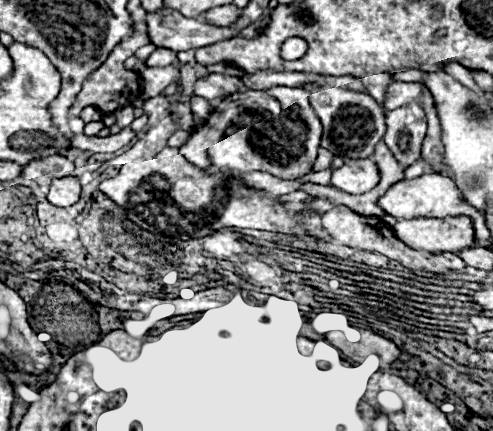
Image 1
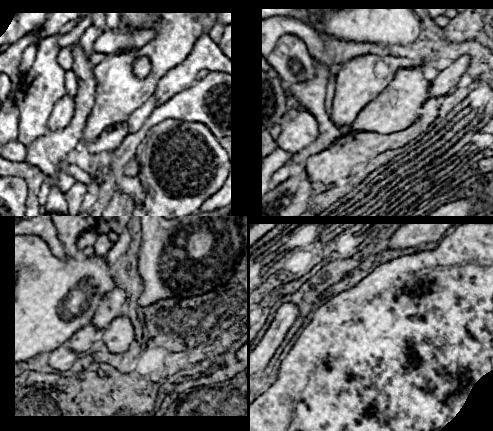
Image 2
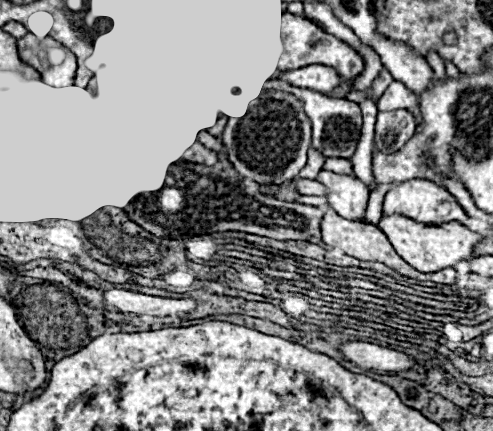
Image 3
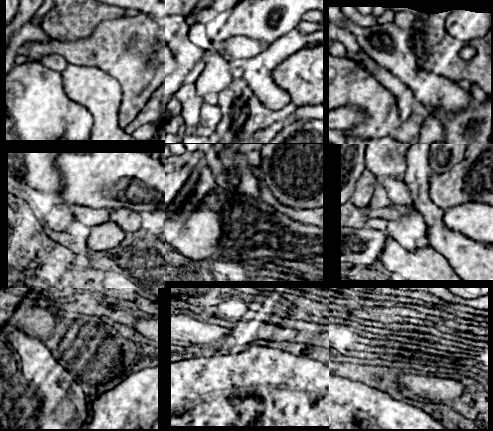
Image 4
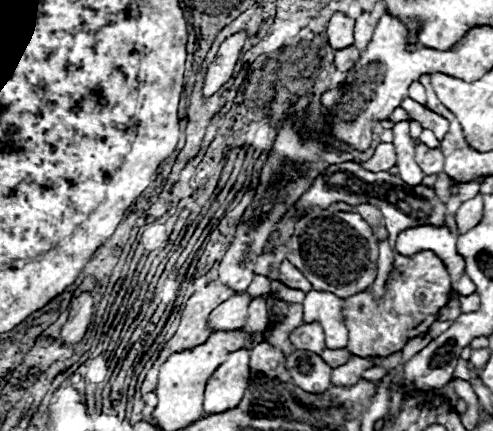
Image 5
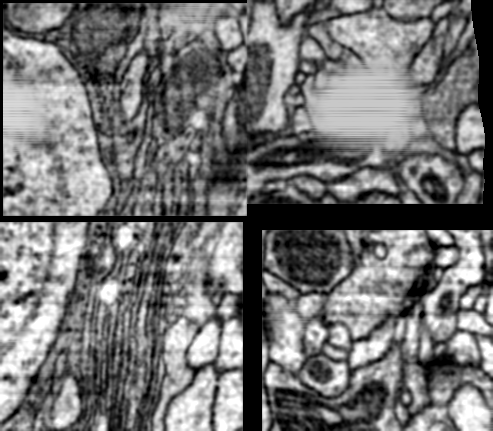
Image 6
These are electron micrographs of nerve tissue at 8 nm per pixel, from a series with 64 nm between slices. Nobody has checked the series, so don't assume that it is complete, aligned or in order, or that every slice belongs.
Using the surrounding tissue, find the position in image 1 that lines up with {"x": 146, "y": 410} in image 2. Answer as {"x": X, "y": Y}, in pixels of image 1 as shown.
{"x": 26, "y": 261}

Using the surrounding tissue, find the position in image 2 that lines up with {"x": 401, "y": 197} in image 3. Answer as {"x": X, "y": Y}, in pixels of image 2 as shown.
{"x": 347, "y": 94}

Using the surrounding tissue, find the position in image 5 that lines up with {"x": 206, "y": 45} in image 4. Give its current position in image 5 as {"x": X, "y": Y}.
{"x": 480, "y": 190}

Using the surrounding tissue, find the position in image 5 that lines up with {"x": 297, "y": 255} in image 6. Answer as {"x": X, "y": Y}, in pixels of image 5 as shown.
{"x": 323, "y": 253}

